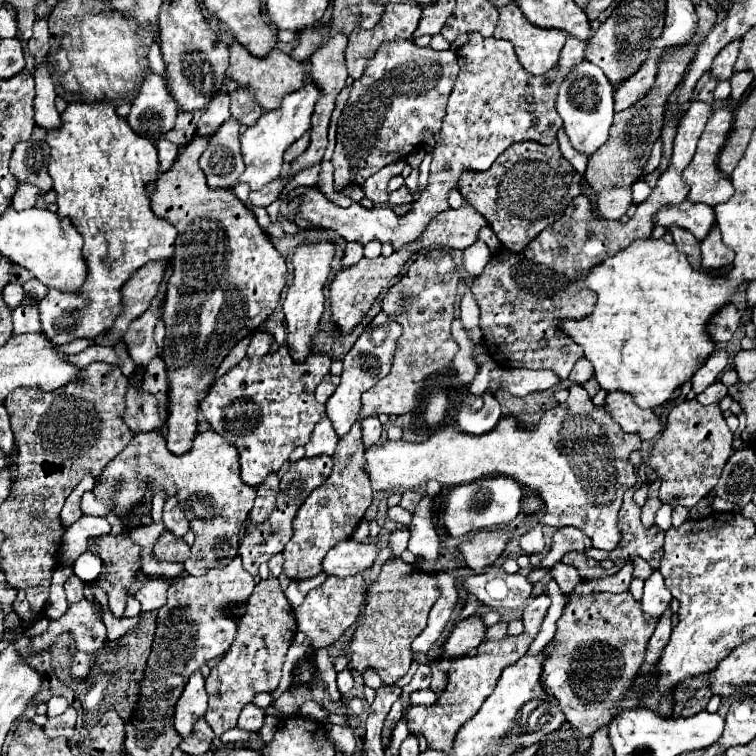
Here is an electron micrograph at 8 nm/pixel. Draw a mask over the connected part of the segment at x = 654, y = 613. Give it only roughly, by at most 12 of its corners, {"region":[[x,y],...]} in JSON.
{"region":[[658,571],[644,583],[646,621],[660,621],[672,593]]}

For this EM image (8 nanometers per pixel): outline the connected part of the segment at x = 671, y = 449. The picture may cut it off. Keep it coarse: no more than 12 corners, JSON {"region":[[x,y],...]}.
{"region":[[718,403],[676,405],[650,453],[660,501],[694,507],[732,437]]}

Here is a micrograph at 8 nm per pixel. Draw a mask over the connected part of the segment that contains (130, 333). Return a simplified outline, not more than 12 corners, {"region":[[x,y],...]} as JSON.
{"region":[[146,309],[124,333],[140,367],[158,355],[154,327],[160,309]]}

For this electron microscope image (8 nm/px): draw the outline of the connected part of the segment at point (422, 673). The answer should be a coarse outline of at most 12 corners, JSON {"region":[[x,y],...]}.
{"region":[[420,665],[408,687],[402,689],[400,699],[410,705],[410,694],[428,689],[432,673],[428,665]]}

